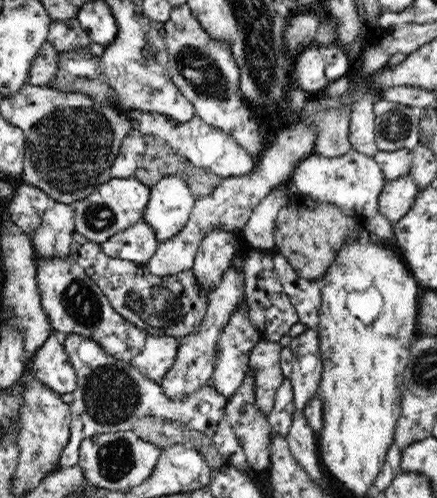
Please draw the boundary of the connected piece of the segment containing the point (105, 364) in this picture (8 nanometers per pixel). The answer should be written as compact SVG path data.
M79 334L68 335L64 338L64 351L72 363L77 375L77 386L73 390L74 400L70 403L70 412L72 415L72 422L70 424L70 440L66 444L66 448L60 454L60 462L58 468L66 468L69 466L76 466L80 460L80 442L88 436L94 434L127 431L133 430L135 422L143 416L156 416L171 420L180 425L186 425L189 429L198 430L205 435L212 438L218 452L222 454L224 465L232 466L240 469L245 469L252 475L251 468L248 466L246 459L242 455L239 442L236 438L236 433L232 430L230 423L226 420L226 398L222 396L214 387L200 388L196 392L189 394L186 398L178 402L168 399L166 393L160 389L158 383L154 380L148 379L142 372L139 372L134 366L122 360L118 360L104 352L104 349L91 338L80 336Z

